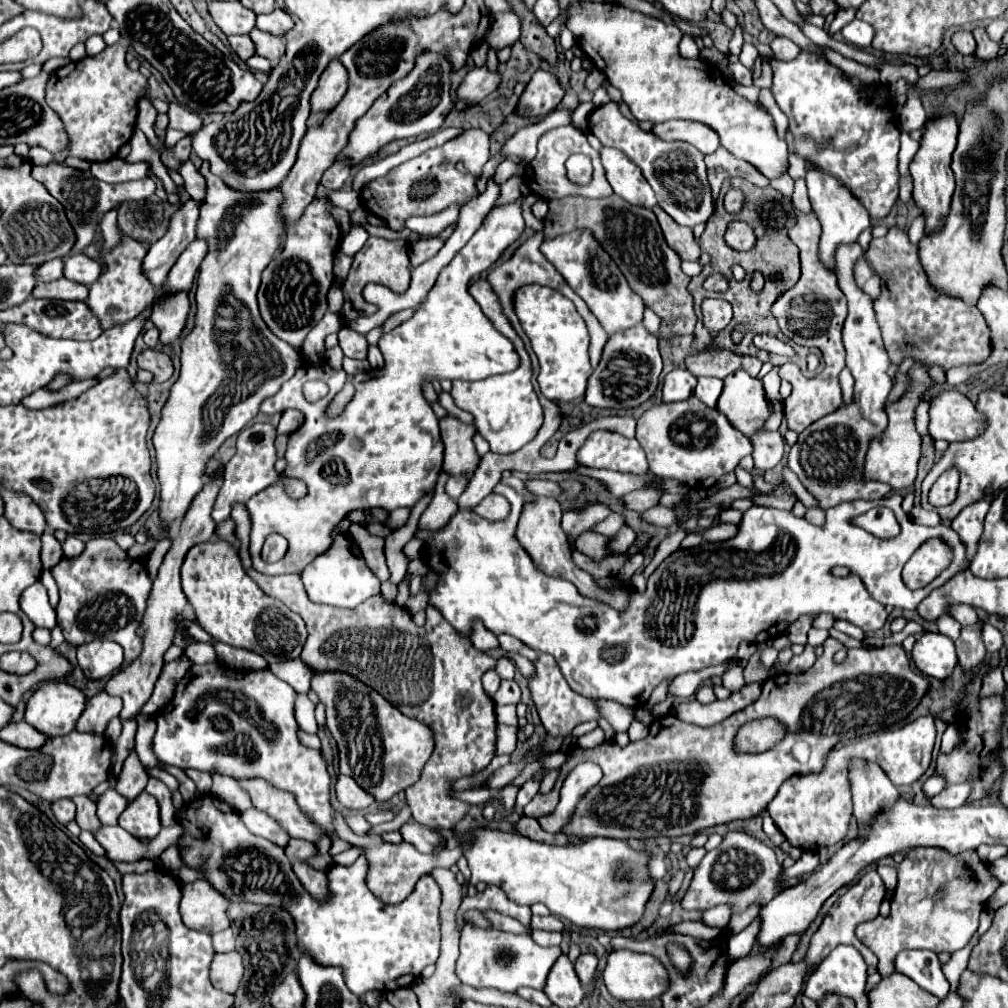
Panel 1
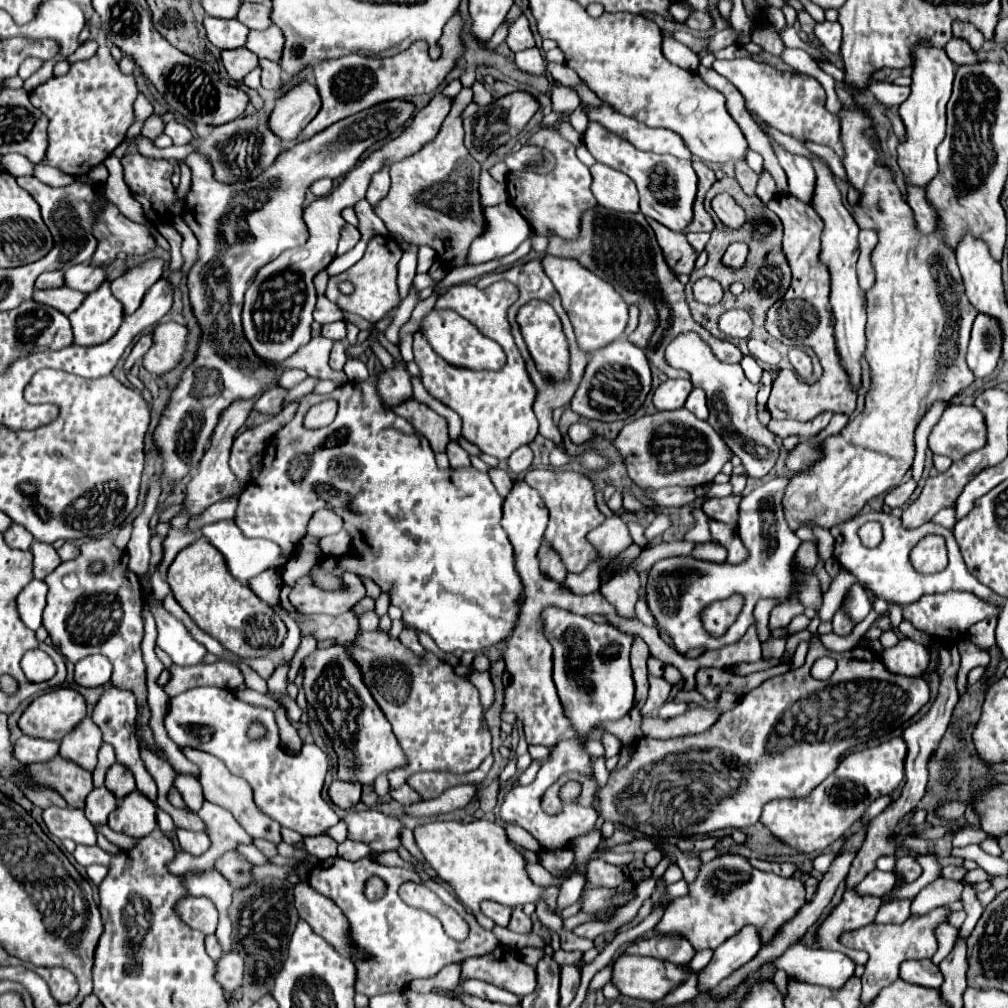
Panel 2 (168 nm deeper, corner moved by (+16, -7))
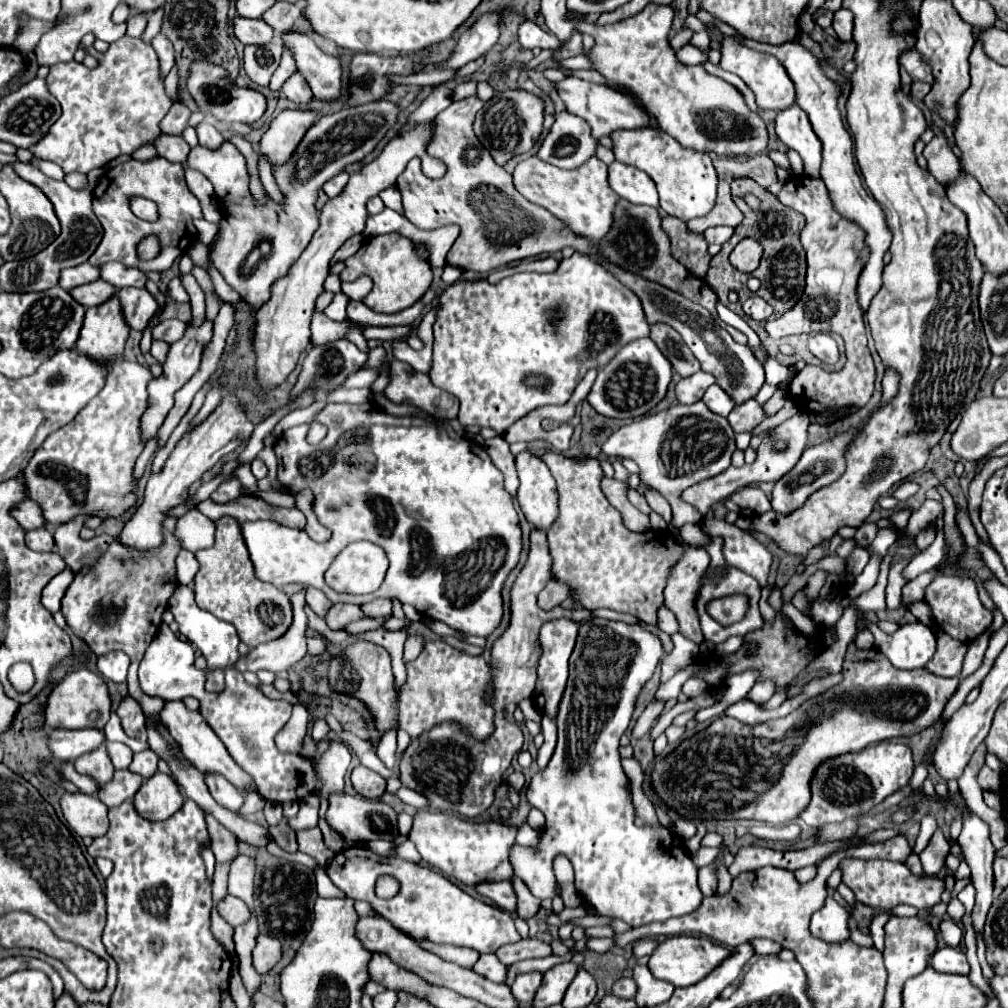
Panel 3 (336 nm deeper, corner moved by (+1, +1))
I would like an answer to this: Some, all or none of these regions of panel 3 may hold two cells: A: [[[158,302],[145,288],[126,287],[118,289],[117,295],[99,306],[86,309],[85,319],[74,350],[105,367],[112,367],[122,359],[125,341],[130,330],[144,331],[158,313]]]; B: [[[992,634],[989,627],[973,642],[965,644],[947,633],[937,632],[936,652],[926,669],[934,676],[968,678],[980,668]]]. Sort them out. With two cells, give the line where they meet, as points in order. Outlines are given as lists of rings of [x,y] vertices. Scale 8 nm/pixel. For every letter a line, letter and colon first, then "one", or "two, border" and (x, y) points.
A: two, border (117, 295), (123, 321), (130, 329)
B: two, border (968, 644), (962, 660), (959, 676)

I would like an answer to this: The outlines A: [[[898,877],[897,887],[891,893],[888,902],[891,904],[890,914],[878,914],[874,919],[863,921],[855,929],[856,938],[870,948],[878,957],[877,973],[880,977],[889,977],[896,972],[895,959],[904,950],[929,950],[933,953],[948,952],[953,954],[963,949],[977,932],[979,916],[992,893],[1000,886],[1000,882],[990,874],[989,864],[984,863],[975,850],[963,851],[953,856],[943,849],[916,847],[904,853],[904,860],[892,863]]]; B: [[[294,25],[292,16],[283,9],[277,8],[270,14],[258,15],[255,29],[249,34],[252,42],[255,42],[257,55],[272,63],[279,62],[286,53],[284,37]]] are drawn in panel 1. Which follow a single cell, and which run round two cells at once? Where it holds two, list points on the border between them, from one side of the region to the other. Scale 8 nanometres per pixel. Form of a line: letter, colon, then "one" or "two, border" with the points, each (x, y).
A: one
B: two, border (255, 28), (269, 32), (283, 38)

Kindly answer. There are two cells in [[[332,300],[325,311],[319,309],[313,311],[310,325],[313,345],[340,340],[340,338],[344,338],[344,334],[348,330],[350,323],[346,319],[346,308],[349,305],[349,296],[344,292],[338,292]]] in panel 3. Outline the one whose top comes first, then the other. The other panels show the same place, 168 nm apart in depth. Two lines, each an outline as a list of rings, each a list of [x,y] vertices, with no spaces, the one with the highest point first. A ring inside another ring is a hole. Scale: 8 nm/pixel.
[[[338,292],[332,300],[327,308],[325,308],[325,315],[328,316],[330,320],[338,323],[346,321],[346,308],[350,301],[349,296],[345,295],[344,292]]]
[[[316,309],[312,314],[310,330],[312,333],[311,341],[313,345],[327,344],[344,338],[344,334],[349,327],[349,321],[335,322],[325,315],[324,311]]]

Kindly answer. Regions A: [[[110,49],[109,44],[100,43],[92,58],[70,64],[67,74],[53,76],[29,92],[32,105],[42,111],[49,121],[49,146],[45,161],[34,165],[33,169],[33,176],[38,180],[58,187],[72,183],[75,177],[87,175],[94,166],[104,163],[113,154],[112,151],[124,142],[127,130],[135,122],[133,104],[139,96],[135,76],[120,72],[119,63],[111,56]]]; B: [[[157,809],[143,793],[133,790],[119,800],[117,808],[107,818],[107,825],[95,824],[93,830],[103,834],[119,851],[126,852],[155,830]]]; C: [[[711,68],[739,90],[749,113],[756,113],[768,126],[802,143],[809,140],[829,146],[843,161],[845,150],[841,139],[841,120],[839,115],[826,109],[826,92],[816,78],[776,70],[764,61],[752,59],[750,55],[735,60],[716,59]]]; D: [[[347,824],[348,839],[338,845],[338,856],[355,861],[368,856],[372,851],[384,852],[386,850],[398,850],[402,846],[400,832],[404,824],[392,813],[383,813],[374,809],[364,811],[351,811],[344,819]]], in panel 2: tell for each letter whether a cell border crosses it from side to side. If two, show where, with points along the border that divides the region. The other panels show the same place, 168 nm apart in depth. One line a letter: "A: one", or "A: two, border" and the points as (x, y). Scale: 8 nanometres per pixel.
A: two, border (44, 162), (58, 167), (74, 177)
B: two, border (107, 826), (122, 833), (137, 840)
C: one
D: two, border (348, 839), (360, 840), (371, 849)

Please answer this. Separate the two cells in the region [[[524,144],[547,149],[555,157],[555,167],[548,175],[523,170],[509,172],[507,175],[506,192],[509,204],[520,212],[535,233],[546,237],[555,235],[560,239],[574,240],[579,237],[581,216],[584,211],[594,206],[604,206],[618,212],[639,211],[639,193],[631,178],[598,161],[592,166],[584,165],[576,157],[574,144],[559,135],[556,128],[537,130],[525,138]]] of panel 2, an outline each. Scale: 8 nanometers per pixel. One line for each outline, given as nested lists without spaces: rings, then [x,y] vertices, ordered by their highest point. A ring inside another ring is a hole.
[[[554,127],[537,130],[525,138],[524,144],[547,149],[555,157],[555,167],[548,175],[523,170],[509,172],[506,179],[509,204],[520,212],[535,233],[574,240],[579,237],[580,219],[584,211],[597,206],[596,197],[591,191],[593,178],[589,166],[584,165],[576,157],[574,144],[559,135]]]
[[[598,161],[589,166],[589,170],[593,178],[591,191],[597,205],[618,212],[639,211],[639,193],[631,178]]]

